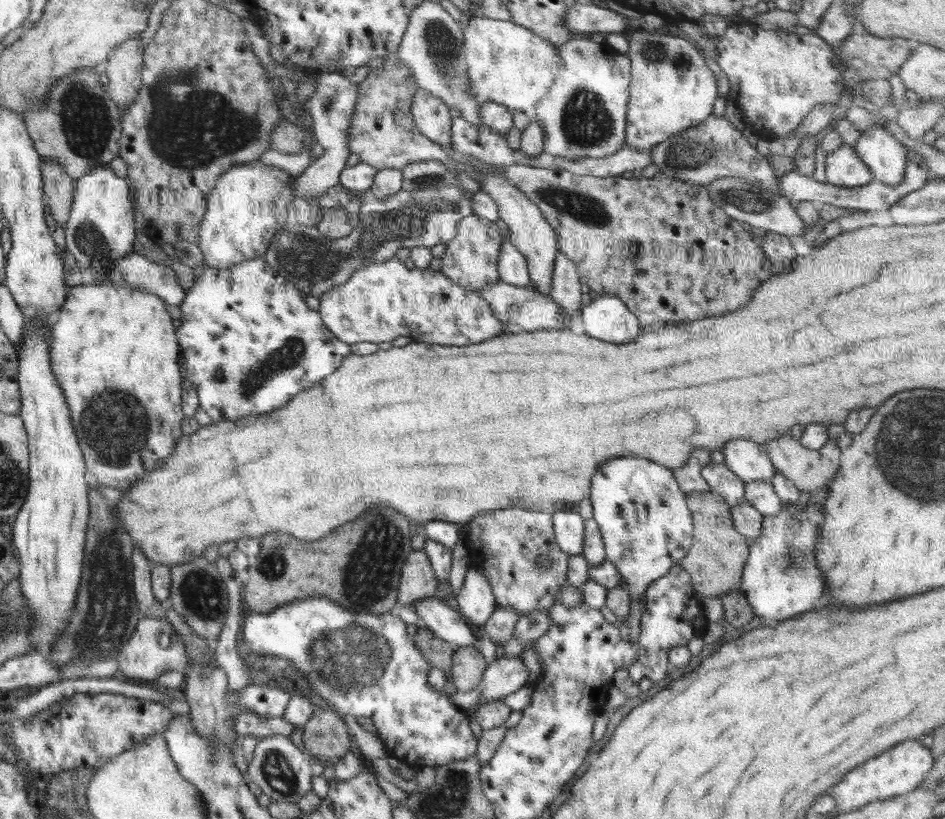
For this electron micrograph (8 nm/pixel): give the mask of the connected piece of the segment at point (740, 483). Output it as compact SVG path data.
M712 463L702 468L701 475L711 491L724 498L732 508L745 501L745 482L732 473L725 464Z

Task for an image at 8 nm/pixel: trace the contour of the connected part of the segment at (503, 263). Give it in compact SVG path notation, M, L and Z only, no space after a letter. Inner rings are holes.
M510 242L502 243L498 264L499 280L514 286L530 286L526 257Z

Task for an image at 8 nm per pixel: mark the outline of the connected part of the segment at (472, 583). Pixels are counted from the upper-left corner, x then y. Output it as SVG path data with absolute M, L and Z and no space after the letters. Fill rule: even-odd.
M469 566L455 607L466 621L480 626L498 607L489 580L479 570Z

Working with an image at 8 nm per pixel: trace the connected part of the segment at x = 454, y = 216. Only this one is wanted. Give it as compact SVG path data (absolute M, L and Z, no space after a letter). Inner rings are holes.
M447 184L444 188L427 188L426 190L399 190L395 195L384 200L378 200L369 190L363 196L363 203L359 212L358 226L344 238L324 238L316 227L298 225L284 226L274 233L274 238L263 258L282 276L285 276L304 296L321 298L335 286L344 284L361 266L386 262L395 257L400 248L414 248L418 246L432 247L436 244L447 244L456 236L457 225L465 216L472 215L472 194L467 194L463 188L455 184Z

